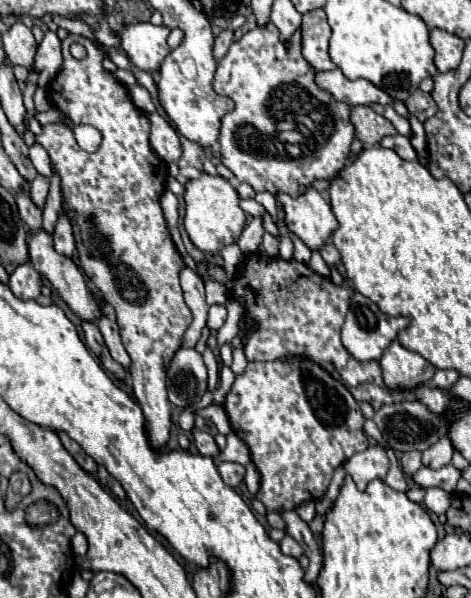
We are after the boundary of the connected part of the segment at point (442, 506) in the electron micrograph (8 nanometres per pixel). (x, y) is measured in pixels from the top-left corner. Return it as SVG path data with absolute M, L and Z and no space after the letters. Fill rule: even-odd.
M439 488L425 490L425 506L435 514L445 514L451 508L451 498L453 498L453 492L447 492L447 490L439 490Z

